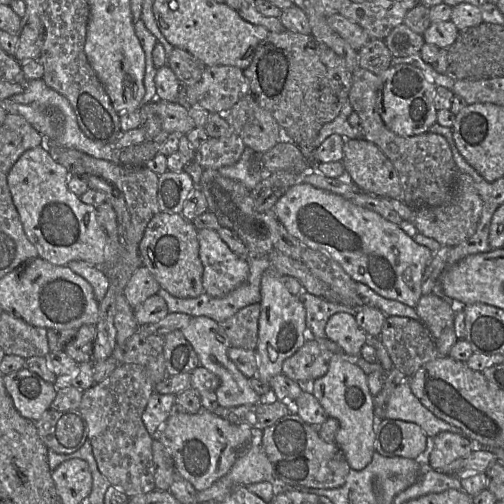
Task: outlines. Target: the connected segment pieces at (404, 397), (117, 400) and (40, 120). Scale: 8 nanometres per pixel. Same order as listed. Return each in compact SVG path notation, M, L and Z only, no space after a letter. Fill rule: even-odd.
M409 379L393 389L386 403L385 418L416 423L431 439L440 432L463 434L459 428L436 417L419 401L411 391Z
M119 364L107 378L83 392L78 408L88 424L88 438L98 469L111 485L122 490L129 498L156 489L152 452L154 437L149 434L142 419L149 398L155 392L155 385L143 366Z
M42 78L23 81L23 92L15 94L1 102L7 113L21 115L43 135L44 139L46 138L55 142L54 144L46 145L47 147L61 146L78 150L96 159L115 161L117 152L114 150L113 145L96 143L89 139L79 128L74 111L64 96L48 87Z

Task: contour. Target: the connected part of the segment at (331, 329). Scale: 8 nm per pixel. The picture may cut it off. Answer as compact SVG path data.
M338 312L332 315L325 326L325 333L351 359L359 356L361 347L367 342L367 333L348 313Z

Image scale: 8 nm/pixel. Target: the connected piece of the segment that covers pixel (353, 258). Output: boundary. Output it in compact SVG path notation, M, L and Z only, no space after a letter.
M302 181L290 187L278 199L273 211L279 222L304 247L329 255L354 281L367 285L384 298L397 300L413 308L417 306L422 296L423 275L434 253L416 243L399 225L386 220L374 211L357 206L347 197L316 188Z

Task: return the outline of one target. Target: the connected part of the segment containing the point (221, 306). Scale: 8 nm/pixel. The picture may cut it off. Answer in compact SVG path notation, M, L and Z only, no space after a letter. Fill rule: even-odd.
M268 257L248 259L248 263L247 280L223 298L213 298L203 293L196 298L181 299L172 296L163 288L160 288L158 295L166 302L169 313L185 313L193 317L203 316L221 323L241 309L252 304L259 304L261 301L261 279L263 274L271 268L271 264Z

